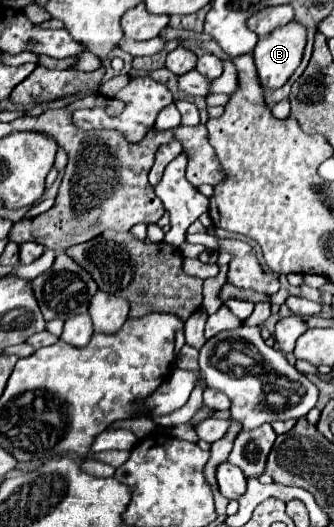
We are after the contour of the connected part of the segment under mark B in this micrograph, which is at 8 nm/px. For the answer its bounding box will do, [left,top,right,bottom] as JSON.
[254,22,306,90]

